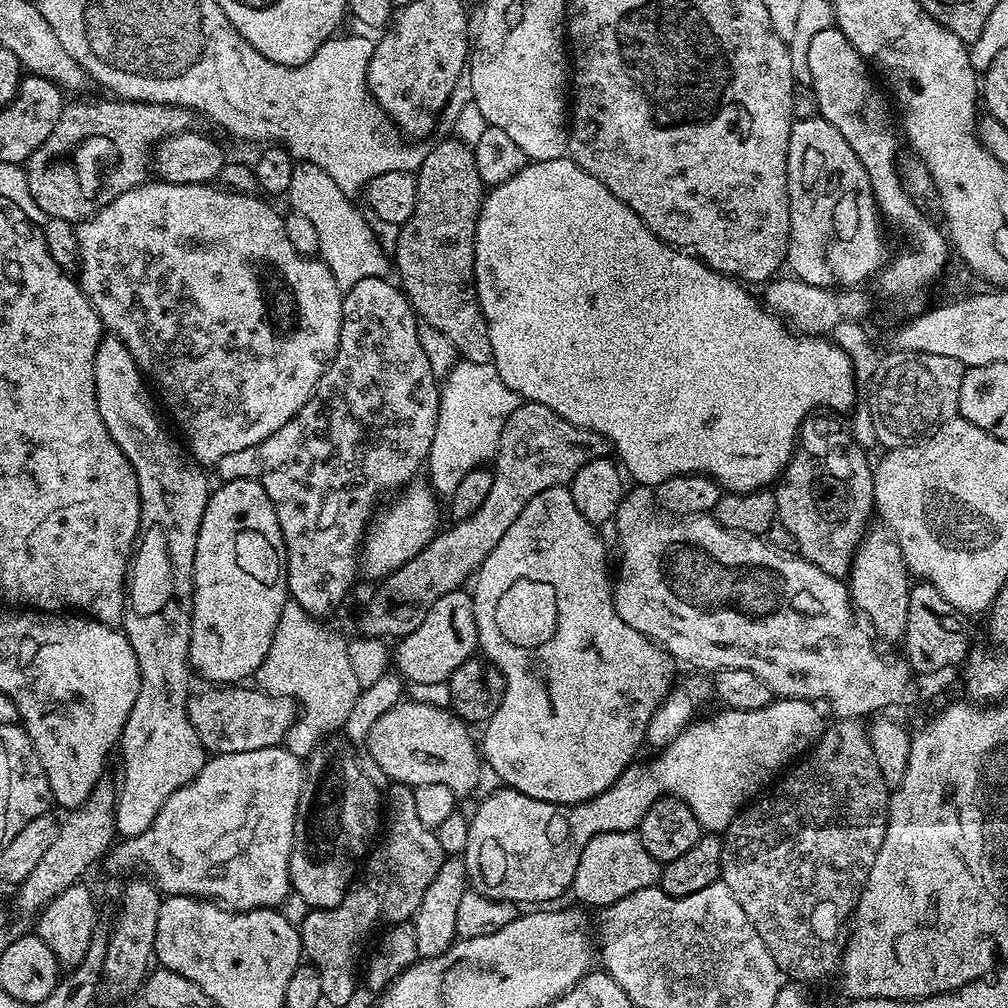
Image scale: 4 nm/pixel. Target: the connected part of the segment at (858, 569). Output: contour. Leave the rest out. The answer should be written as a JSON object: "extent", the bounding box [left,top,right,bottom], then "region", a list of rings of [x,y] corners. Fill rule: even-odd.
{"extent":[846,526,910,641],"region":[[[883,526],[874,528],[865,531],[864,540],[852,559],[852,570],[846,577],[846,583],[857,613],[871,625],[875,635],[879,639],[881,636],[884,640],[899,641],[906,630],[910,573],[891,532]]]}

